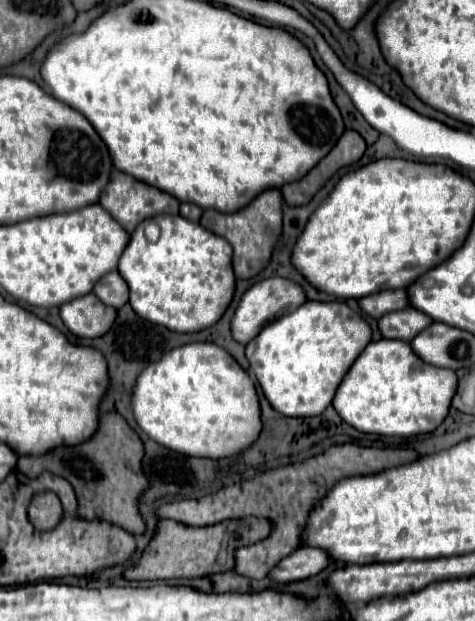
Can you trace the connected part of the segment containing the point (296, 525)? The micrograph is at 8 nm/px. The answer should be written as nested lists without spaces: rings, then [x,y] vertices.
[[[351,443],[333,445],[317,457],[309,457],[301,463],[263,471],[247,481],[221,487],[219,491],[207,497],[201,497],[195,501],[165,503],[159,509],[155,509],[155,515],[169,517],[191,527],[213,525],[223,519],[235,519],[235,517],[261,517],[261,519],[271,521],[273,527],[267,539],[261,539],[247,547],[239,547],[235,551],[233,571],[249,579],[263,579],[283,555],[289,555],[297,549],[299,535],[307,521],[309,509],[313,507],[315,501],[319,501],[327,493],[327,489],[331,489],[331,485],[335,485],[335,479],[351,477],[355,473],[377,473],[379,469],[403,465],[415,459],[417,459],[417,453],[411,449],[375,449],[375,447],[359,447]]]

